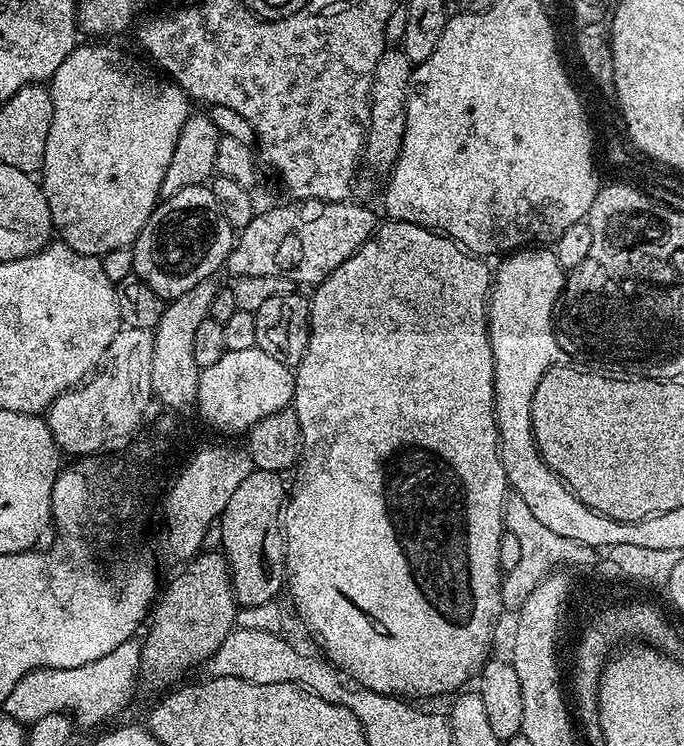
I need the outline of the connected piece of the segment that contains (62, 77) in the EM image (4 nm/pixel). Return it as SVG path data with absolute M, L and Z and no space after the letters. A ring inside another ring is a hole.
M108 42L81 43L68 55L66 62L58 66L52 75L50 91L54 102L54 118L50 122L50 134L46 138L46 154L42 165L42 187L46 202L49 203L50 218L53 229L58 233L59 239L71 246L75 252L87 256L103 258L108 252L119 248L131 248L135 244L142 226L150 218L158 201L161 199L160 187L162 178L166 178L166 166L170 166L170 157L174 155L174 142L178 142L178 134L182 134L182 126L190 114L190 101L188 94L176 85L171 79L157 74L147 63L139 64L132 56L127 56L120 48L111 48Z

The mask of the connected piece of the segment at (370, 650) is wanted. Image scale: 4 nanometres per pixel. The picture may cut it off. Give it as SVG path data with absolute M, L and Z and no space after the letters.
M385 219L376 229L376 233L369 238L362 247L338 270L331 272L321 284L315 285L310 296L310 331L308 333L308 349L302 354L299 364L294 369L296 377L296 394L294 407L298 414L298 426L300 427L300 458L295 465L296 481L290 484L290 491L286 496L286 503L282 517L286 520L288 528L288 549L290 550L290 562L292 563L292 585L290 591L292 600L300 604L300 614L308 616L308 624L313 624L318 639L324 640L326 656L336 656L339 665L345 665L348 672L358 677L358 684L362 688L369 688L378 694L395 696L397 698L412 698L408 696L444 696L447 692L456 694L465 687L468 679L475 677L485 662L490 658L488 652L492 648L492 639L496 636L496 623L500 620L502 603L500 596L502 569L498 558L498 546L500 538L505 532L504 527L504 502L510 493L510 485L504 467L500 461L500 431L496 429L496 407L494 406L494 354L488 337L488 297L494 283L493 273L487 268L481 257L472 255L471 252L460 247L456 241L440 232L434 232L431 228L423 228L410 222Z

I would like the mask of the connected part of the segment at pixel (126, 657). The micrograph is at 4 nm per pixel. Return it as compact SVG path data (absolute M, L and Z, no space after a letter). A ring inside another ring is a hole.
M135 639L122 642L118 650L110 650L106 658L90 662L86 666L74 666L68 670L39 668L26 673L10 690L3 711L30 726L38 718L46 718L51 712L62 712L72 717L77 725L92 728L100 724L111 712L116 712L128 700L132 687L138 684L140 674L140 644Z

